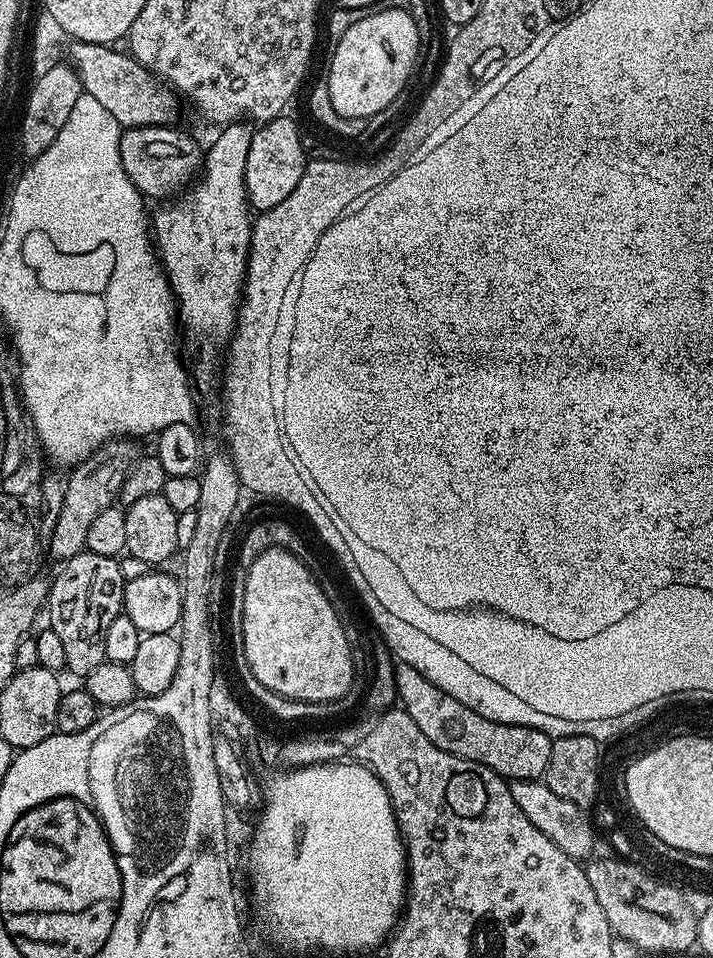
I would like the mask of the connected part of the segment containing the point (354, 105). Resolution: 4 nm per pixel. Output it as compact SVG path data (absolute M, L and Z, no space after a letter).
M380 8L369 11L361 20L356 20L340 36L336 49L332 52L332 61L328 64L328 100L327 103L340 116L346 118L375 118L384 114L387 108L408 87L408 79L416 68L416 59L422 55L418 26L410 14L402 10Z

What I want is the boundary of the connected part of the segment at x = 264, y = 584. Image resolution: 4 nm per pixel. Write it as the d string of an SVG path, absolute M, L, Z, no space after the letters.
M271 548L262 554L258 554L258 558L254 558L252 564L247 565L244 576L244 601L240 604L240 622L238 622L238 629L242 632L242 638L245 644L246 662L253 671L254 678L261 686L268 688L270 691L276 693L277 696L285 696L292 700L301 700L308 703L331 704L333 700L340 700L351 689L351 684L354 677L353 659L354 650L350 646L350 642L346 640L342 626L339 624L338 615L335 614L334 609L327 601L326 595L320 588L315 578L311 576L311 570L304 565L304 562L294 554L290 554L284 548Z

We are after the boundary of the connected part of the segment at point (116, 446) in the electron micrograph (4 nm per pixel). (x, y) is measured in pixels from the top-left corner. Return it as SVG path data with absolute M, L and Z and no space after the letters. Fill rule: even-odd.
M132 438L107 440L81 464L75 465L69 471L72 473L67 473L66 498L62 498L62 510L58 510L58 522L54 525L53 541L47 552L49 557L56 559L56 562L63 562L85 551L84 543L86 534L90 531L90 522L94 522L102 510L117 503L122 482L126 482L126 474L142 455L142 449L136 444L139 443Z

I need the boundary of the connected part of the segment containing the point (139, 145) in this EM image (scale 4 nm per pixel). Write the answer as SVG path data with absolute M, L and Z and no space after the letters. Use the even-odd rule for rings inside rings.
M161 126L158 128L126 128L123 129L123 131L121 131L120 133L120 153L122 154L122 170L126 170L126 174L130 178L130 182L134 182L134 186L137 188L137 190L140 191L140 195L145 198L151 198L151 196L164 196L160 198L171 197L173 193L175 193L172 192L175 190L175 188L178 188L177 190L183 189L185 187L185 185L183 184L186 183L188 179L190 179L189 181L191 181L193 179L194 174L199 173L201 171L202 148L199 148L199 146L196 145L195 142L192 141L191 138L188 137L186 133L175 132L176 130L177 129L172 126Z

